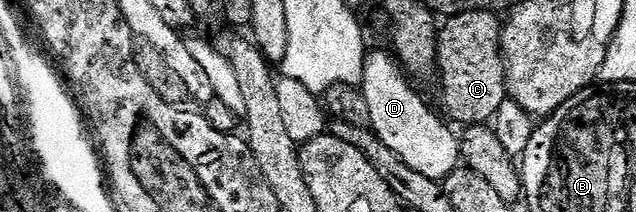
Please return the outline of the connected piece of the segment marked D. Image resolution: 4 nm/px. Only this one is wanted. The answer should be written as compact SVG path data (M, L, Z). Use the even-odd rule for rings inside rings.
M371 50L365 56L360 90L369 104L372 131L414 171L443 181L459 168L462 159L459 138L431 111L415 89L391 52Z

